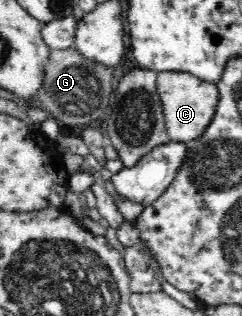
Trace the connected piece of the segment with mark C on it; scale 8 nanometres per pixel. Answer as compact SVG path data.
M166 71L158 74L156 88L163 104L164 125L170 141L186 144L203 136L213 120L219 103L219 90L216 84L197 79L189 72Z

